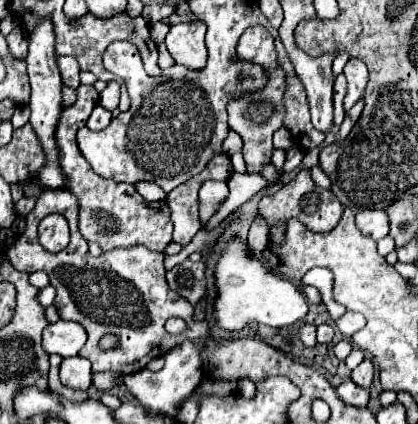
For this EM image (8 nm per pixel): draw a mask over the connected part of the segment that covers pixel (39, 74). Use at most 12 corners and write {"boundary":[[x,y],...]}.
{"boundary":[[52,22],[30,34],[30,126],[42,188],[66,188],[56,126],[64,110]]}

